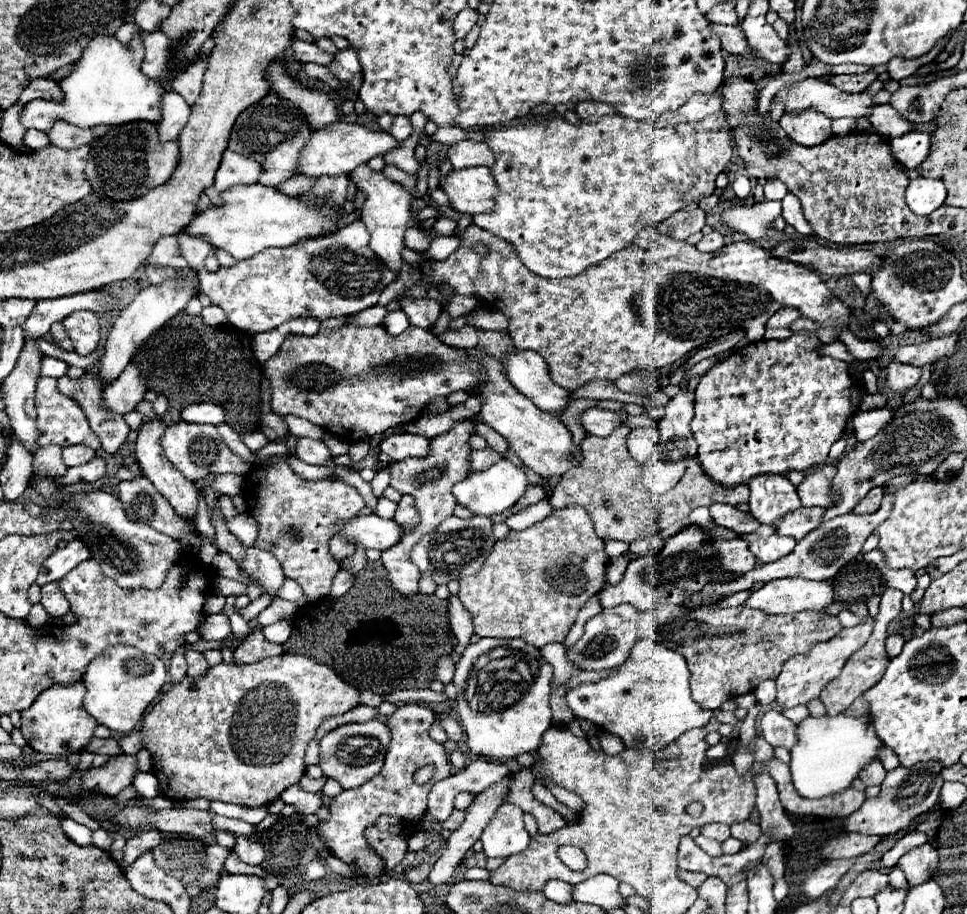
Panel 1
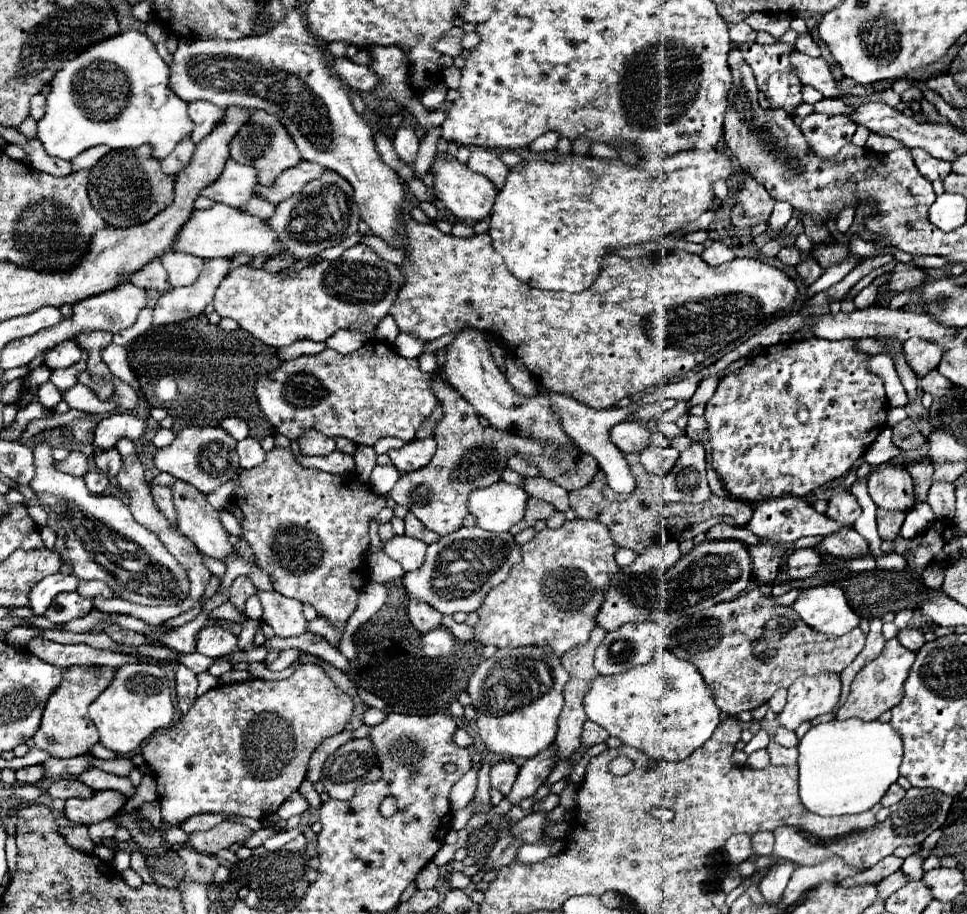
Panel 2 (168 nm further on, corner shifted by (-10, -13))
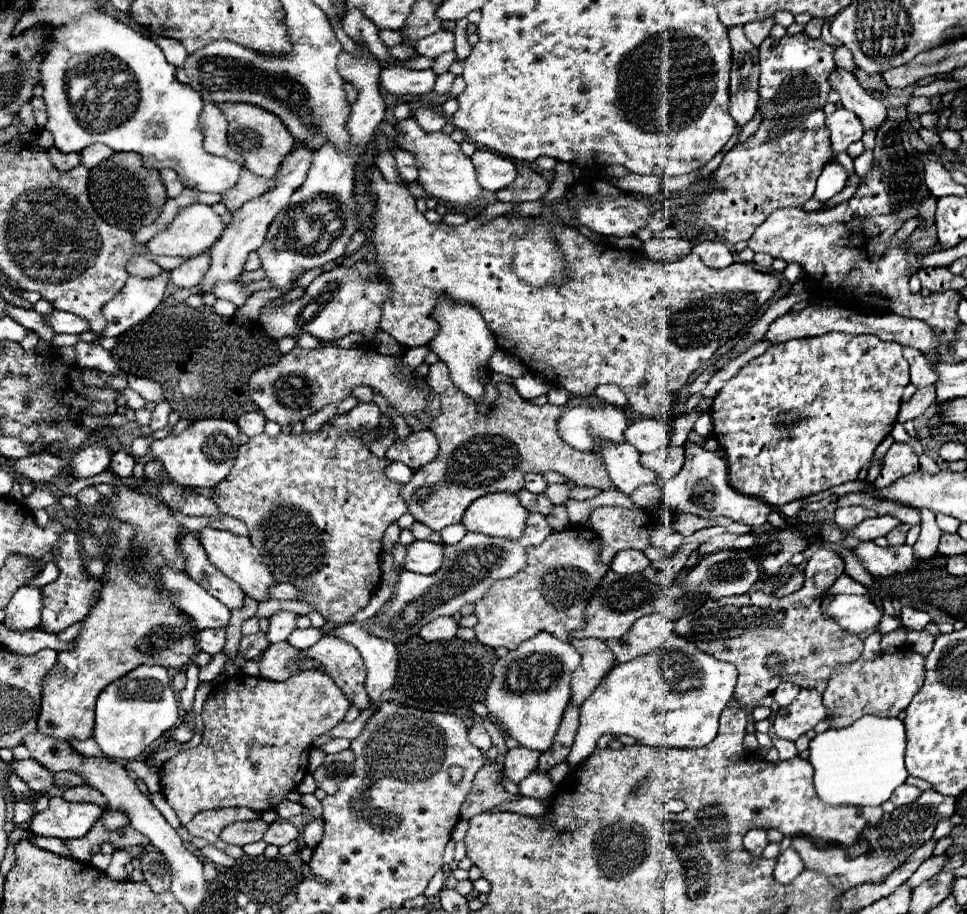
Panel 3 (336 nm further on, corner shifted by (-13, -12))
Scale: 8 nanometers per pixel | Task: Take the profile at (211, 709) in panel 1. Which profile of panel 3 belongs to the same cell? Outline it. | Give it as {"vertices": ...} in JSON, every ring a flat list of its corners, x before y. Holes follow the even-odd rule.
{"vertices":[[316,670,294,674,284,682,252,678,246,674,226,678,222,684,214,686,204,702,202,742,188,752,180,752,162,766,162,794,182,824,188,824,198,812,210,808,244,806,256,812,274,810,282,802,284,794,294,790,308,774,308,754,314,740,342,722,348,708,348,698,340,688,336,688,332,678]]}

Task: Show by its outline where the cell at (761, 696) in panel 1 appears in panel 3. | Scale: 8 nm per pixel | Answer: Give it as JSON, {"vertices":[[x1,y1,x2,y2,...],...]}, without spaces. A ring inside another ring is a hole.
{"vertices":[[784,682,784,684,780,684,780,686,772,692,772,698,774,698,780,706,788,706,788,704,796,698,798,692,800,692,800,686,796,686,796,684,792,684,792,682]]}

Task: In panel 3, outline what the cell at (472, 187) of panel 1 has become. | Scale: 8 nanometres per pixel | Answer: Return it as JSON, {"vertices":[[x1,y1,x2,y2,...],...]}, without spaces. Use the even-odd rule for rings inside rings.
{"vertices":[[406,118,396,122,396,146,402,150,408,150,416,158,416,168,418,168,418,182,420,186,434,198,446,200,452,204,470,204,474,202,480,194,482,188,476,182,476,168,468,156,460,150,458,142,454,142,448,134,444,132,424,132,420,126,414,122,414,118]]}

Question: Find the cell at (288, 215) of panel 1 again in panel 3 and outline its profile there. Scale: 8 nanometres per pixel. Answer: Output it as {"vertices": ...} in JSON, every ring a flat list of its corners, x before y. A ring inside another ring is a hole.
{"vertices":[[192,204,188,208,182,208,172,224,166,226,166,230,160,230,154,234,154,238,150,238,146,242,146,248,150,254,158,254,158,256,184,256,184,258,192,258,198,256,202,252,208,252,214,242,222,236,224,232,224,222,218,214,214,214,214,210,210,206,204,204]]}

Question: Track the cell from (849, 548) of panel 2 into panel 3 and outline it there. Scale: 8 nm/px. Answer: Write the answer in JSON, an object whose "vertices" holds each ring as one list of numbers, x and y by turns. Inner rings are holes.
{"vertices":[[862,542,854,552,858,554,858,558,872,576,900,574,904,570,912,570,918,564,922,564,922,560,916,558,914,548,906,544,880,548,874,542]]}

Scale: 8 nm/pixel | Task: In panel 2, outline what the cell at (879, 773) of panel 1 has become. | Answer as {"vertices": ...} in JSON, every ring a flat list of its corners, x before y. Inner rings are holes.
{"vertices":[[893,783,893,787,889,787,887,795,881,799,881,805,883,805,883,807,891,807,891,805,895,805,897,801,901,801,903,795,905,795,905,789,901,789,897,783]]}

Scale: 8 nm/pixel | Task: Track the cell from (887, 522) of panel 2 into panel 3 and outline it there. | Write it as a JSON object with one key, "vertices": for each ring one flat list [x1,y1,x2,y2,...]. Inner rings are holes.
{"vertices":[[900,524,898,528,894,528,894,530,886,536,886,538,888,538,888,544,890,544,890,546,900,546,900,544,904,544,908,530,910,530,908,524]]}

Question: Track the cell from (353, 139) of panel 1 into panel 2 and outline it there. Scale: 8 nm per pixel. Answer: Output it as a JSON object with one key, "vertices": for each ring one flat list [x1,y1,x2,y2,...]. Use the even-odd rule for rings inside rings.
{"vertices":[[301,161,297,167,291,167,289,171,283,171,277,181,273,183,273,187,257,187,257,195,265,197,271,203,281,203,289,197,295,197,303,191,303,187,307,183,311,183,313,179,319,179,325,171,329,171,327,167,319,165,319,163,309,163,309,161]]}

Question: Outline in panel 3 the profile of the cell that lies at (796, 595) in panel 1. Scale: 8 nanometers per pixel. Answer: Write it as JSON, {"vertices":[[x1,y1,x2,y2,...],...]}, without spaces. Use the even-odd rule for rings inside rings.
{"vertices":[[834,596,824,614,832,616,852,634,876,628,884,616,882,608,876,606,870,596]]}

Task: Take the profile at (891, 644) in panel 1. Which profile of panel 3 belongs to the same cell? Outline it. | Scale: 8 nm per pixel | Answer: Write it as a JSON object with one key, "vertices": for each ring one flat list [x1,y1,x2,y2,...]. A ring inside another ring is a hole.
{"vertices":[[902,606,900,618,908,630,924,630,924,626,930,622,928,612,924,610,912,610,910,606]]}

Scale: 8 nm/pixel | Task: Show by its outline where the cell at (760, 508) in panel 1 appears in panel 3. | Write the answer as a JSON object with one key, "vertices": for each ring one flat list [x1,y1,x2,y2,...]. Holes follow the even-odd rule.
{"vertices":[[878,516,878,518,868,518,862,524,858,524,852,532,848,532,850,536,856,536,860,540,874,540,878,536,886,536,890,530,894,530,898,524,902,524,898,518,892,516]]}

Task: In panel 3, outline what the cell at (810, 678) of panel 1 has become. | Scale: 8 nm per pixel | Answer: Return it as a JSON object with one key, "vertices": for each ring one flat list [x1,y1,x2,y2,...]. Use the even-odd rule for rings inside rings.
{"vertices":[[800,690,796,700,776,712,774,732,778,738,798,740,826,718,822,696,816,690]]}

